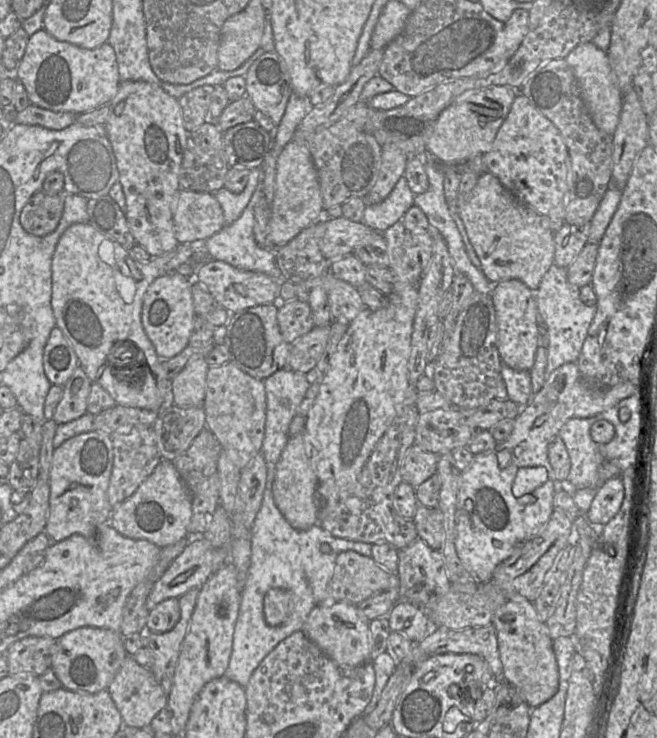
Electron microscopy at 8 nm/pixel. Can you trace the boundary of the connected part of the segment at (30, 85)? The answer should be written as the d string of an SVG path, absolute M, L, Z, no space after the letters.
M45 29L31 35L14 72L24 85L31 104L54 112L82 114L109 103L121 83L116 55L108 43L85 49L55 39Z

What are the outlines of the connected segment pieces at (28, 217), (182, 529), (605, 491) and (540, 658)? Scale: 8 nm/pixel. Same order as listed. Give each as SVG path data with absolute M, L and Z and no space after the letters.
M43 190L36 192L21 211L20 224L23 229L38 237L52 233L63 214L64 194L49 195Z
M161 460L138 489L113 508L111 525L125 537L147 540L159 548L164 548L186 537L191 517L190 493L172 461Z
M620 476L605 481L597 488L587 518L596 526L606 525L621 508L624 499L624 485Z
M524 597L510 598L495 611L492 625L496 629L503 680L513 686L530 708L551 699L559 686L553 639L548 627L539 618L534 603Z

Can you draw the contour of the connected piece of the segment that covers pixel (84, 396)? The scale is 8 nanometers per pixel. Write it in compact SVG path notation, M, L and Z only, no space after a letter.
M78 365L63 386L63 395L52 419L57 424L65 424L86 414L91 385L91 380L83 368Z

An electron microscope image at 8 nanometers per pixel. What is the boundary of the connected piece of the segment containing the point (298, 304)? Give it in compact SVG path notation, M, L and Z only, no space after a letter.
M298 299L279 302L277 321L283 339L289 344L315 327L309 303Z

